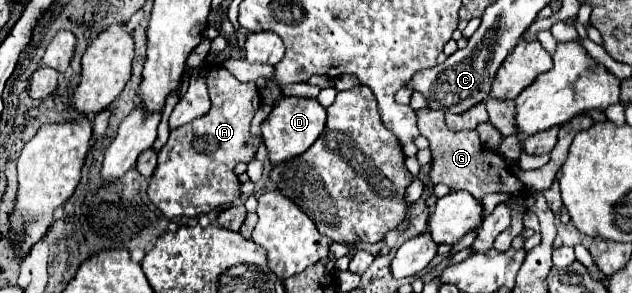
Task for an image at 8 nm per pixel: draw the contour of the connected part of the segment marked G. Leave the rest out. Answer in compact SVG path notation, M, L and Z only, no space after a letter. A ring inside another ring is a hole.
M428 107L414 111L416 113L416 125L420 129L420 135L424 135L430 141L430 151L432 151L432 167L430 167L430 181L432 185L444 183L448 185L452 191L468 191L474 199L482 201L484 195L488 193L504 193L508 195L508 199L504 201L510 209L512 209L512 225L510 229L502 231L500 237L496 237L494 249L498 251L506 251L512 245L512 239L516 235L522 233L524 223L522 223L522 213L514 211L514 203L520 201L526 207L526 199L528 199L528 189L524 183L520 183L506 167L506 163L502 161L502 157L490 149L486 149L480 141L478 131L450 131L448 127L444 127L444 115L440 115L440 111L432 111Z

